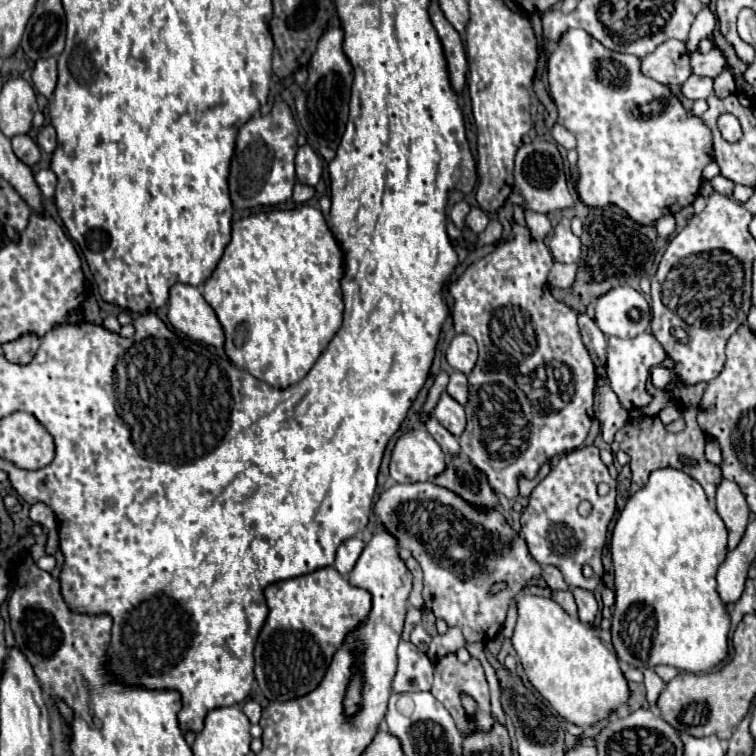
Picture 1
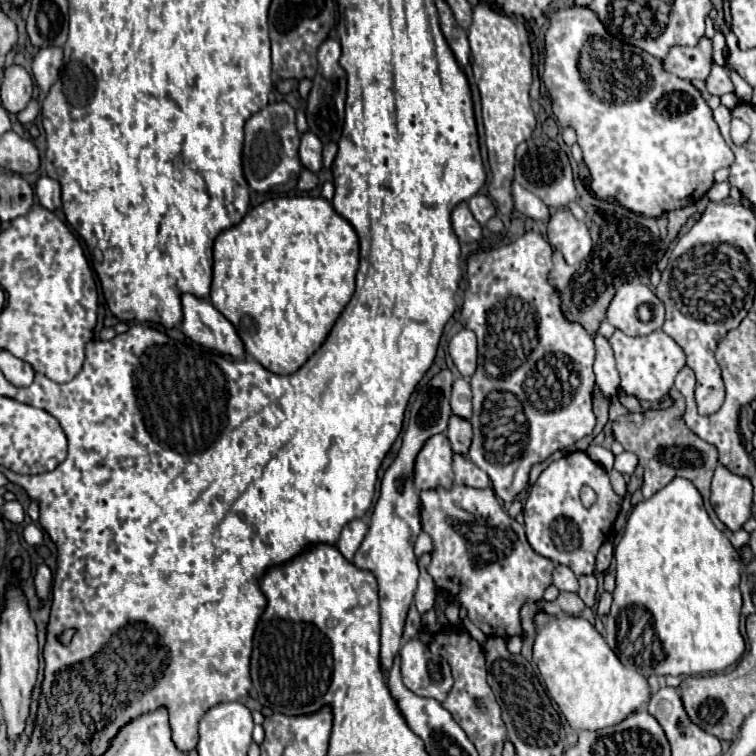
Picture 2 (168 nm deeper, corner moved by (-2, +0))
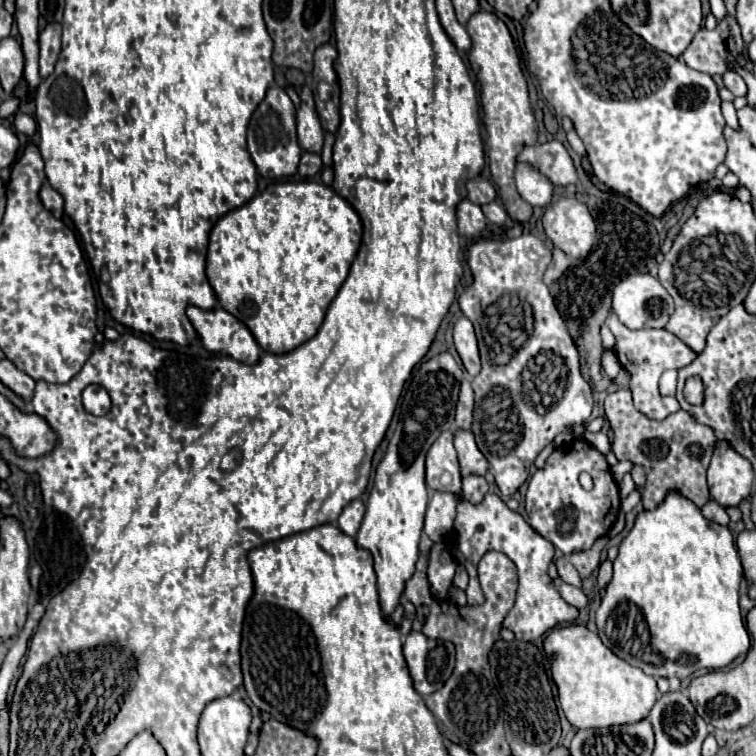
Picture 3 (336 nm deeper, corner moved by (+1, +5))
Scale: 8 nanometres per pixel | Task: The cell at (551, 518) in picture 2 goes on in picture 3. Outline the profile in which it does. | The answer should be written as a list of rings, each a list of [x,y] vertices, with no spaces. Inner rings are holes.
[[[581,439],[561,445],[549,455],[545,465],[533,473],[525,497],[529,525],[567,557],[577,551],[591,549],[591,545],[611,529],[619,513],[619,505],[619,487],[611,475],[609,463],[593,445]],[[581,471],[593,477],[595,487],[591,491],[583,491],[579,485],[577,477]]]

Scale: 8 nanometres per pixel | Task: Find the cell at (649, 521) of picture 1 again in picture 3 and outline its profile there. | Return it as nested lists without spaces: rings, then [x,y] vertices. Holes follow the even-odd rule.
[[[673,489],[665,495],[665,499],[653,511],[641,511],[637,515],[635,525],[629,531],[629,535],[619,543],[619,555],[613,561],[613,579],[607,585],[607,591],[601,599],[597,615],[595,615],[597,627],[599,627],[599,637],[617,657],[621,657],[623,661],[627,661],[633,667],[643,669],[647,675],[653,675],[653,677],[685,679],[699,669],[723,669],[733,659],[737,659],[741,653],[747,653],[747,649],[749,649],[749,633],[743,625],[741,611],[739,611],[739,581],[741,581],[741,577],[743,577],[743,567],[741,567],[741,559],[739,559],[737,547],[735,547],[735,541],[733,541],[733,535],[729,533],[729,529],[707,519],[691,499],[687,499],[681,491]]]

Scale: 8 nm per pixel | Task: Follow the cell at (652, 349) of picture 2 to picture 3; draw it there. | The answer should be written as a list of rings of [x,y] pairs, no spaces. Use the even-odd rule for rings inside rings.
[[[613,315],[609,329],[615,335],[615,355],[623,369],[631,375],[629,389],[633,393],[633,403],[639,411],[643,411],[651,419],[665,419],[667,415],[679,411],[679,403],[675,397],[661,397],[659,395],[659,377],[665,369],[681,369],[689,365],[697,355],[675,335],[671,335],[667,329],[641,329],[631,331],[619,319]]]

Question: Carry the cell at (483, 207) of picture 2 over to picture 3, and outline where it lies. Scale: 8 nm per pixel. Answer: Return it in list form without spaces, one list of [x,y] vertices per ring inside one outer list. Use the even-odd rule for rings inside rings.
[[[483,177],[471,179],[467,181],[467,199],[475,205],[487,205],[491,201],[495,201],[495,189],[489,181],[485,181]]]

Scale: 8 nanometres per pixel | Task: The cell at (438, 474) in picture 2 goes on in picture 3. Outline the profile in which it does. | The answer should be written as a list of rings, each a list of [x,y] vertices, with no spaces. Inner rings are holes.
[[[443,431],[429,447],[425,457],[425,483],[431,491],[461,491],[461,467],[451,431]]]

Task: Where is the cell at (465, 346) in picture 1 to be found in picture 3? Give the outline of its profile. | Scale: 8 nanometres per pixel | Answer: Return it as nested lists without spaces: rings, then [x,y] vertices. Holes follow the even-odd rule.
[[[459,317],[455,327],[453,327],[453,341],[455,341],[455,349],[463,361],[463,367],[467,369],[469,375],[477,375],[479,373],[479,349],[477,349],[477,339],[475,339],[475,331],[473,325],[467,317]]]

